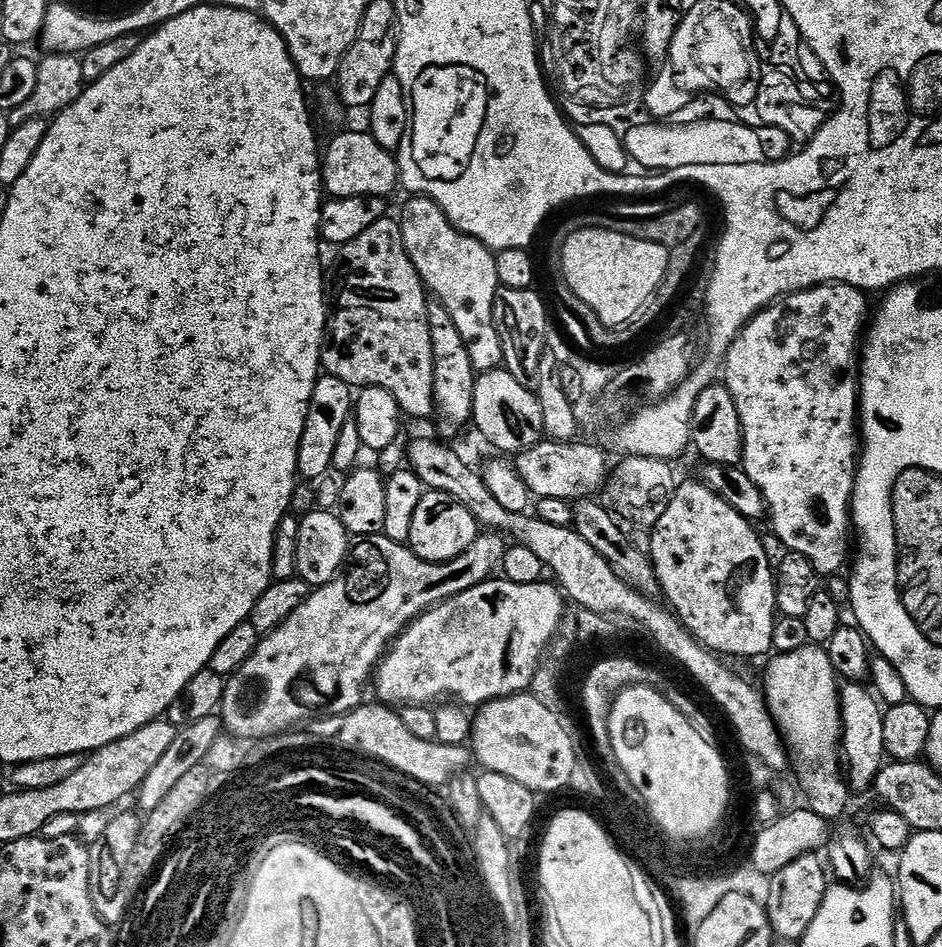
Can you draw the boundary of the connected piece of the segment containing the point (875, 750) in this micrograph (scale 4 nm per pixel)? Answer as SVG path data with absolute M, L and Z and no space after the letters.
M846 682L840 689L841 749L847 764L846 783L849 793L854 796L873 789L877 774L888 758L883 737L883 707L875 693L864 686L860 682Z

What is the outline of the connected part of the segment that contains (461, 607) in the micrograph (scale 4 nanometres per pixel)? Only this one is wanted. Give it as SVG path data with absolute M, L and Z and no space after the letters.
M489 578L482 581L478 586L474 586L470 590L466 590L462 594L458 594L452 600L443 600L441 604L435 604L433 608L429 608L416 620L413 620L407 628L401 632L400 637L393 640L391 648L384 654L384 659L376 666L374 673L374 688L376 684L375 699L379 703L389 706L403 706L405 704L423 704L431 705L431 700L440 700L436 702L444 702L447 696L453 696L461 705L476 704L475 706L483 706L492 700L503 700L505 696L519 696L527 693L532 687L532 680L535 678L536 668L540 664L540 656L544 648L555 636L555 632L559 628L566 611L566 600L562 595L561 589L555 583L541 582L538 584L515 584L503 578Z

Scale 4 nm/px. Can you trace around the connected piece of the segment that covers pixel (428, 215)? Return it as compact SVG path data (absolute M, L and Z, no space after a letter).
M429 196L408 198L398 219L410 262L414 262L425 289L446 306L446 314L454 318L454 326L458 326L466 350L470 350L474 370L479 374L501 367L504 362L502 338L498 338L494 326L494 298L501 287L493 249L478 242L478 238L458 231Z

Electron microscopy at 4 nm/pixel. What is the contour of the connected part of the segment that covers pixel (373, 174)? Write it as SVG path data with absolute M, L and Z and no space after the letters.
M367 130L361 132L344 132L336 136L322 152L322 188L329 197L341 200L355 196L383 196L391 197L391 192L398 188L400 165L397 157L386 151L378 142L374 142L372 133Z

